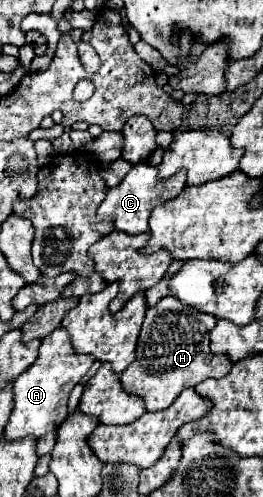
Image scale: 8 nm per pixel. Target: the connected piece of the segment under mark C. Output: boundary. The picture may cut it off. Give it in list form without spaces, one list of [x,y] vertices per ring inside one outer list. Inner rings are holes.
[[[149,163],[133,165],[133,169],[125,175],[125,179],[117,187],[111,187],[107,191],[105,201],[97,209],[95,223],[113,221],[117,231],[123,231],[123,233],[129,233],[129,235],[147,233],[149,231],[149,215],[151,215],[153,207],[175,199],[185,189],[185,171],[179,171],[177,175],[173,175],[173,177],[169,177],[165,181],[157,179],[157,173],[159,173],[157,167],[153,167]]]

